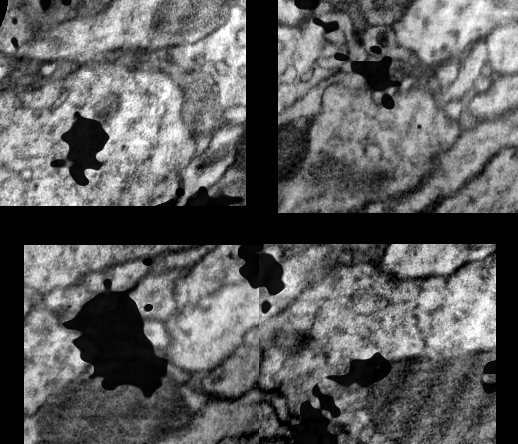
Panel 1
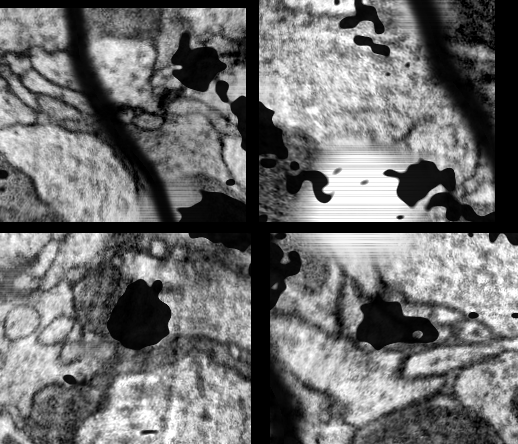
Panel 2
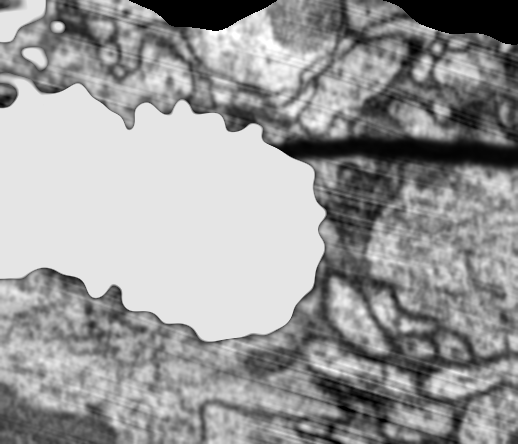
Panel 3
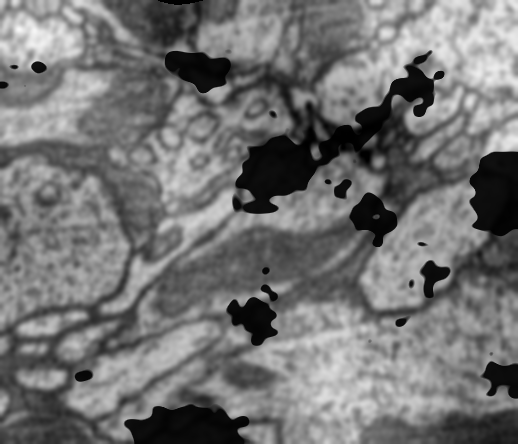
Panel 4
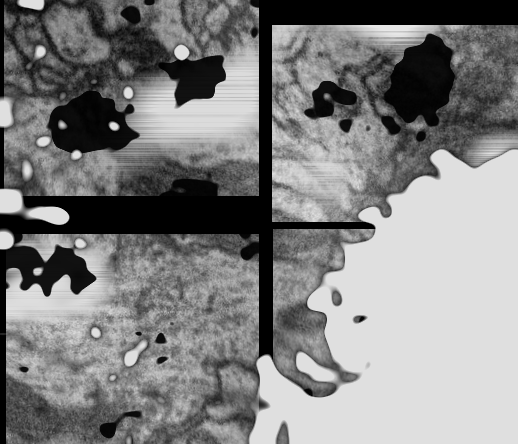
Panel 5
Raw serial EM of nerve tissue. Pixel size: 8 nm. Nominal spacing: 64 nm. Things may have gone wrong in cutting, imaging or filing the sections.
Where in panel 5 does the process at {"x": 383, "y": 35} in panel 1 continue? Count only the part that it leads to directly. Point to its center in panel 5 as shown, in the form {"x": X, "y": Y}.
{"x": 218, "y": 16}

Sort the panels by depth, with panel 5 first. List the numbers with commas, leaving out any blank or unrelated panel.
5, 3, 2, 4, 1

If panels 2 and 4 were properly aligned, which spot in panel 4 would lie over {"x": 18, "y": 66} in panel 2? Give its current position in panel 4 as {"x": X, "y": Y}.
{"x": 477, "y": 99}

